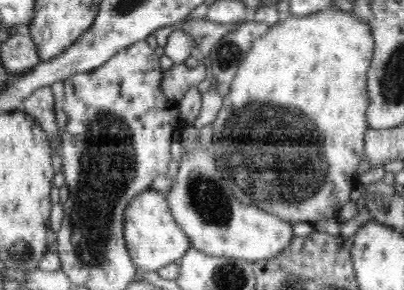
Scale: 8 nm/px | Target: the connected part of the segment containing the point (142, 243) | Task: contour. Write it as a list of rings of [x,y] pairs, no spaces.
[[[155,189],[144,190],[130,200],[124,212],[124,241],[135,267],[144,271],[158,271],[172,262],[178,262],[191,248],[190,238],[176,223],[165,195]]]

